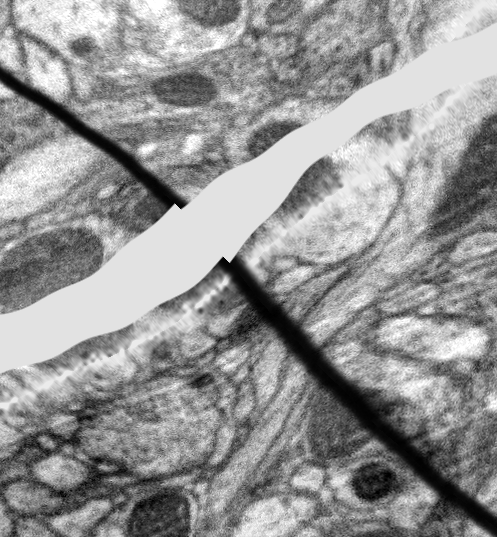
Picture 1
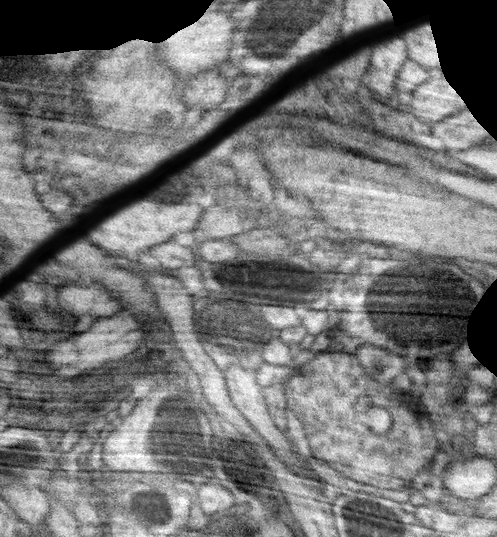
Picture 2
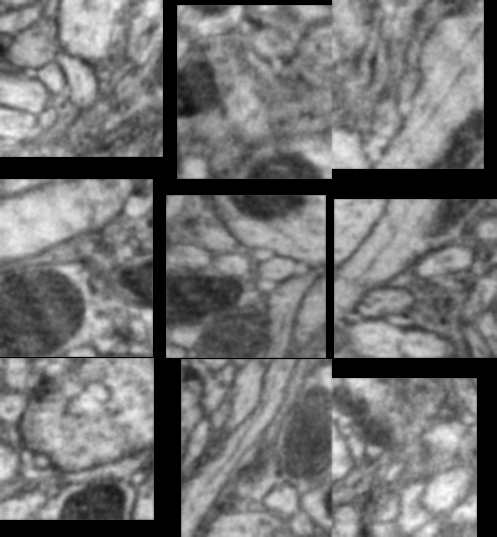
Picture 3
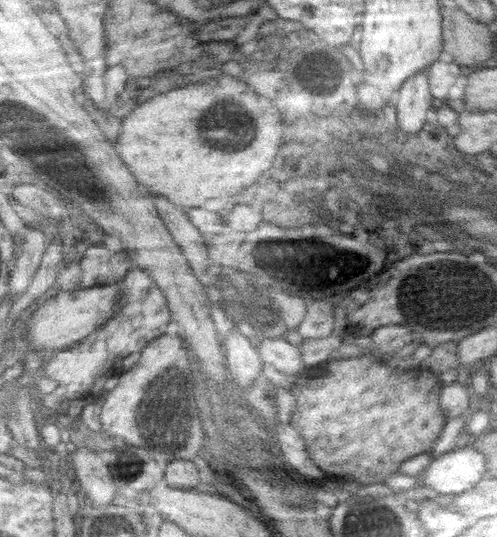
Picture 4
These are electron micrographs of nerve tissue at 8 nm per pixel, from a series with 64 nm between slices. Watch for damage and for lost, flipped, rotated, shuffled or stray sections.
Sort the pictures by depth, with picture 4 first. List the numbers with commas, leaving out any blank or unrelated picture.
4, 1, 3, 2

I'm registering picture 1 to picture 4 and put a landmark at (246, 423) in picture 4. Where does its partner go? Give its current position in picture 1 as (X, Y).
(259, 420)

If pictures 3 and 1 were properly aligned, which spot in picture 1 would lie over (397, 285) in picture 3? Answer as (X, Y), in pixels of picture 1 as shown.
(416, 276)

